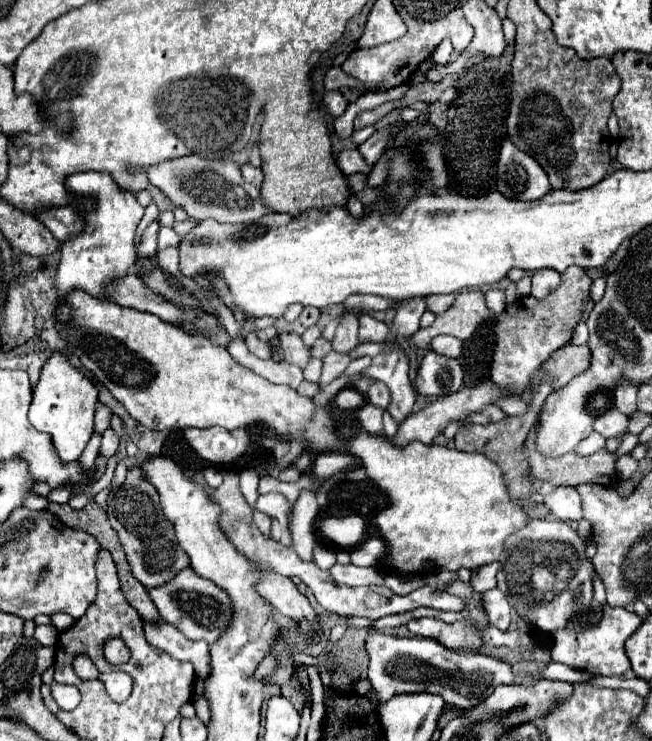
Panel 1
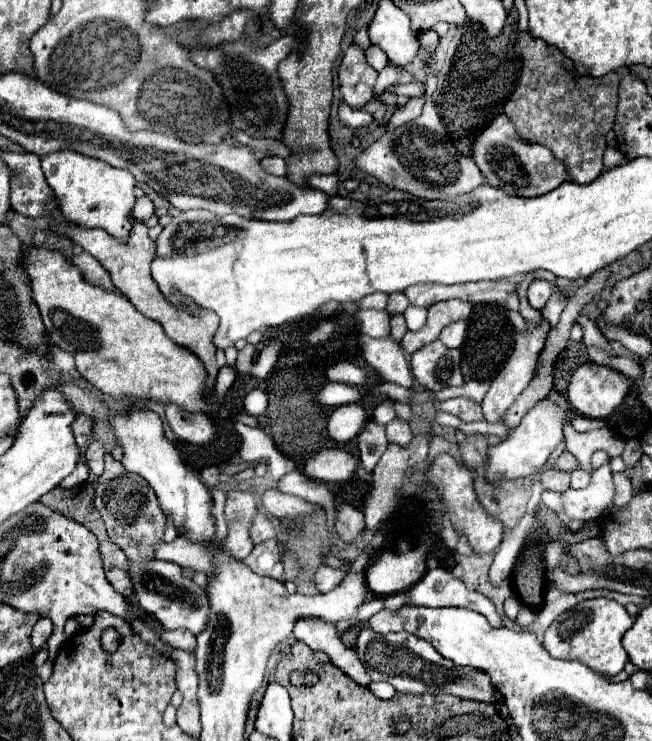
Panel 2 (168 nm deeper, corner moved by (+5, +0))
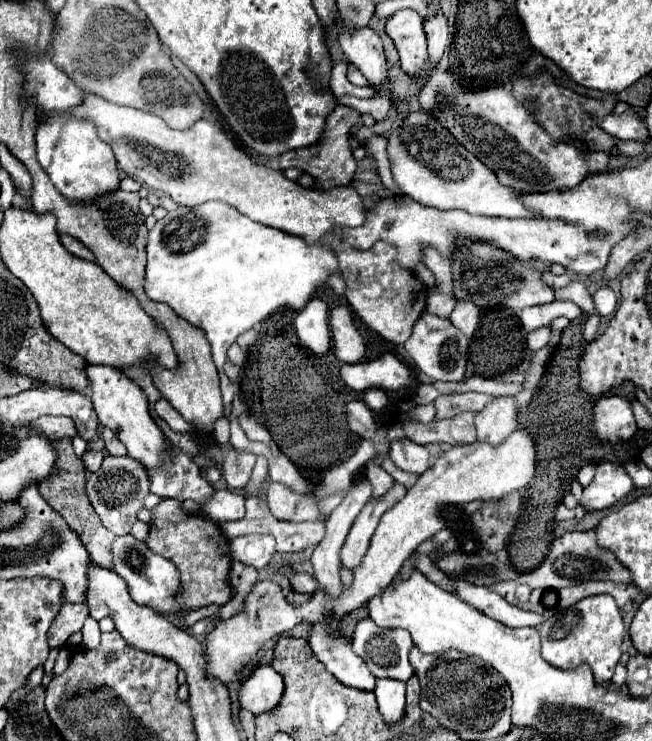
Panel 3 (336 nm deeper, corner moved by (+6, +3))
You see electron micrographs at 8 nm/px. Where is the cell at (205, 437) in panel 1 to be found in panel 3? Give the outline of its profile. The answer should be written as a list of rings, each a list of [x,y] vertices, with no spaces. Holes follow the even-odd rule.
[[[165,398],[157,400],[155,412],[157,412],[157,416],[163,418],[163,420],[169,424],[169,428],[175,430],[175,432],[191,432],[191,428],[193,428],[191,424],[185,422],[185,418],[183,418],[183,416],[181,416]]]

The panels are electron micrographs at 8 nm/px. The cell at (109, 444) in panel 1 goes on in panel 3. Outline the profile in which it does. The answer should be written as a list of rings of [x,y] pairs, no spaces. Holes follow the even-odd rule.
[[[85,450],[85,454],[81,456],[81,460],[83,460],[83,464],[85,464],[85,468],[89,470],[89,472],[95,472],[99,466],[101,466],[101,460],[103,460],[103,454],[99,452],[99,450]]]

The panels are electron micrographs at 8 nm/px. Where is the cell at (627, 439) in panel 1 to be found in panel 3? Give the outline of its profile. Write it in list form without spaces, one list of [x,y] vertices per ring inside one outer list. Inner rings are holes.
[[[603,462],[597,466],[593,482],[583,490],[583,504],[593,510],[605,510],[625,498],[633,488],[635,484],[623,466]]]

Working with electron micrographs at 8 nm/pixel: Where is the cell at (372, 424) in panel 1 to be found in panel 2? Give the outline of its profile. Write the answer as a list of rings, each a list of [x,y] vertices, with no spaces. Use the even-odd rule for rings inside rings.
[[[374,419],[366,421],[366,427],[358,435],[358,449],[360,449],[360,463],[366,471],[372,471],[378,463],[380,455],[386,451],[388,439],[384,425],[376,423]]]

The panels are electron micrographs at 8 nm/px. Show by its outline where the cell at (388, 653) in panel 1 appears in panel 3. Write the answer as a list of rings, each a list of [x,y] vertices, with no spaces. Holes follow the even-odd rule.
[[[363,618],[353,634],[353,652],[363,658],[367,668],[373,672],[377,678],[393,678],[393,680],[403,680],[407,682],[413,676],[413,668],[409,664],[409,650],[411,650],[411,636],[405,630],[399,628],[379,628],[373,620]]]

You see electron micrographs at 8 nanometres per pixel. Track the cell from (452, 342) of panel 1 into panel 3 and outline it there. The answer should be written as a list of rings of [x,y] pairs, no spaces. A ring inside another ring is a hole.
[[[457,302],[449,318],[461,332],[465,332],[467,336],[473,336],[475,330],[479,328],[481,310],[473,302]]]

